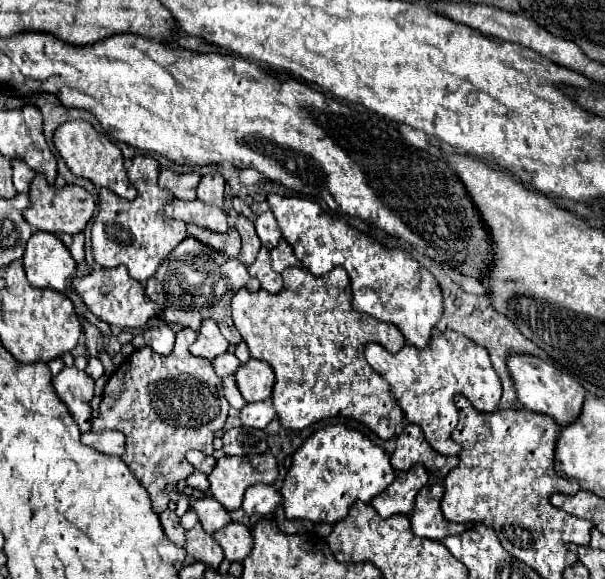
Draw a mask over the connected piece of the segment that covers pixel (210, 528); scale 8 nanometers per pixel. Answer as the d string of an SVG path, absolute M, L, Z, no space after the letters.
M189 496L189 506L197 512L199 522L207 534L215 534L217 530L221 530L223 526L227 526L231 522L229 512L225 508L221 508L221 504L217 504L217 500L213 500L211 496L207 496L207 498Z

